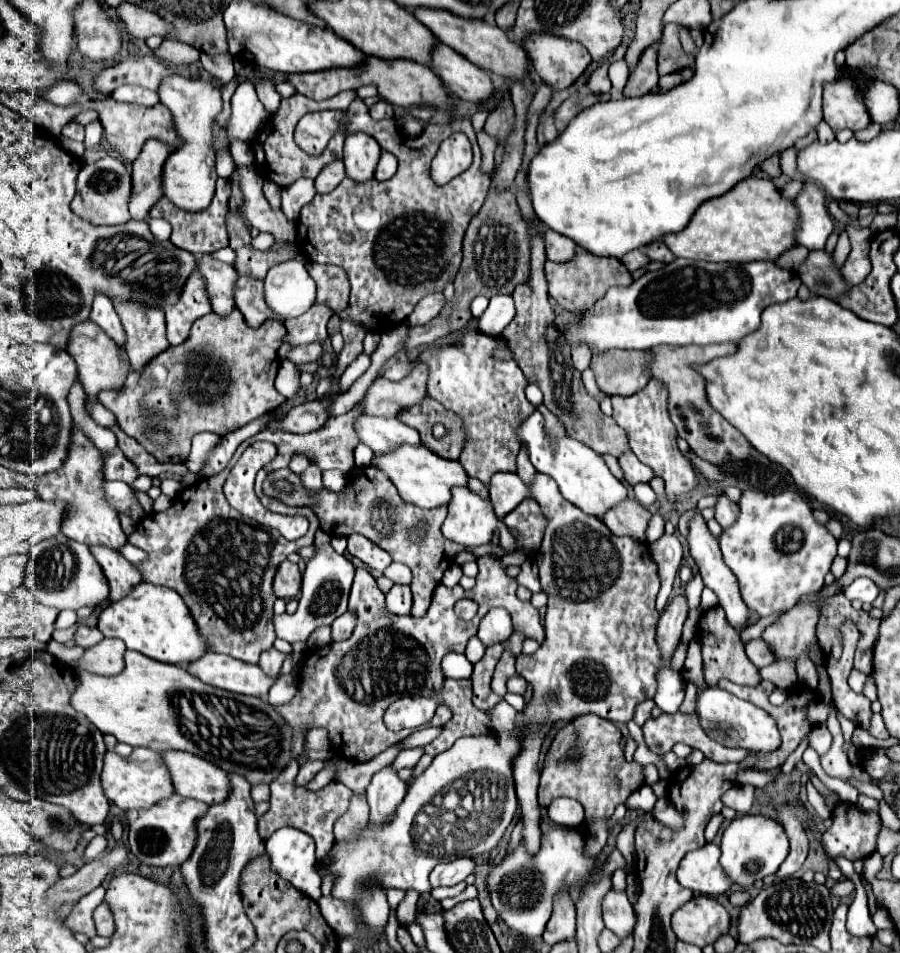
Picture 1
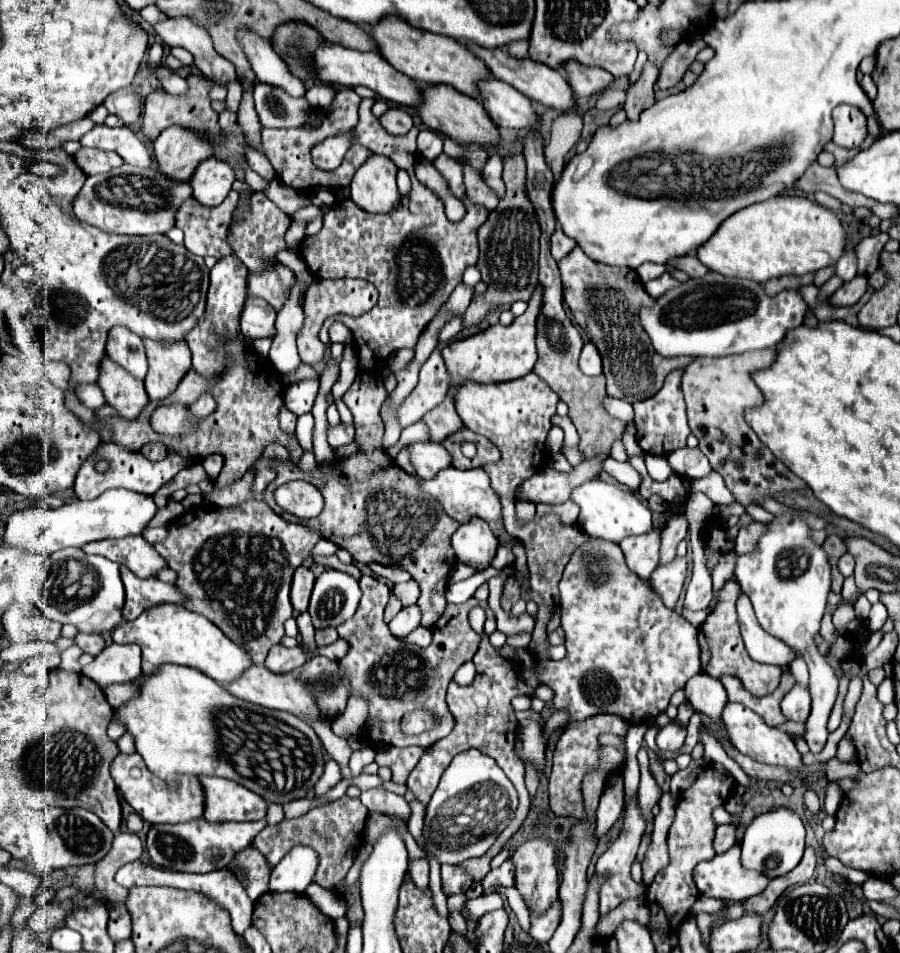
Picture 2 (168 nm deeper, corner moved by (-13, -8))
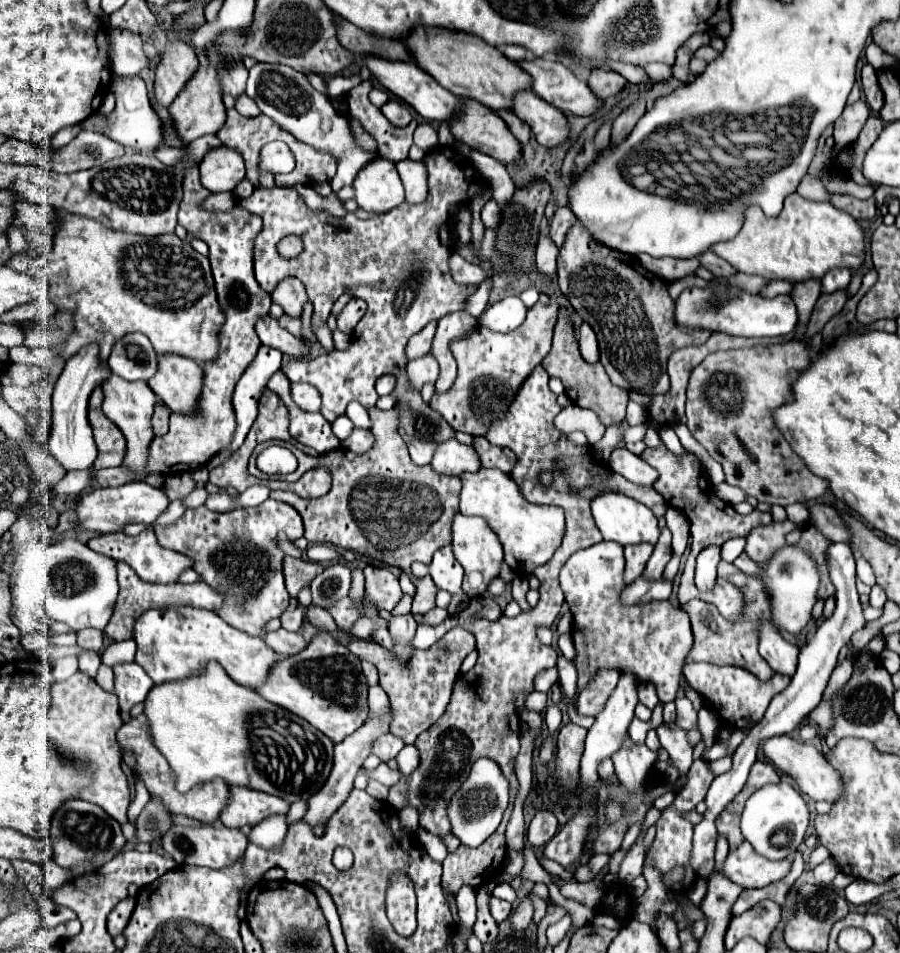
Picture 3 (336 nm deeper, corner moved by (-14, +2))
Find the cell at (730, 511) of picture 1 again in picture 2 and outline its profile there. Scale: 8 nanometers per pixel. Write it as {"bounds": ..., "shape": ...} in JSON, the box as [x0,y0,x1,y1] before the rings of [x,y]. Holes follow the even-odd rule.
{"bounds":[735,521,765,553],"shape":[[[753,521],[753,523],[745,525],[745,527],[741,527],[741,529],[739,529],[739,535],[737,535],[737,539],[735,539],[735,551],[737,551],[737,553],[753,551],[753,547],[755,547],[761,531],[765,531],[765,525],[759,523],[759,521]]]}

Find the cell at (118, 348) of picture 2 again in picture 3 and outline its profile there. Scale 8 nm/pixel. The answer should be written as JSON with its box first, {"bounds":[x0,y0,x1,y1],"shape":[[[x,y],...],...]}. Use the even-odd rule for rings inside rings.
{"bounds":[108,333,158,381],"shape":[[[130,333],[114,345],[108,367],[126,381],[150,381],[158,369],[158,357],[150,339],[142,333]]]}

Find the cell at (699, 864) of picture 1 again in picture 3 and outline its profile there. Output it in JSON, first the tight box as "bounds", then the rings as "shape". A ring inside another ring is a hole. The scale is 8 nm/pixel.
{"bounds":[722,841,792,887],"shape":[[[744,841],[736,851],[728,853],[722,873],[742,887],[766,887],[784,879],[790,867],[792,859],[786,857],[780,861],[770,861],[754,853],[754,847],[748,841]]]}

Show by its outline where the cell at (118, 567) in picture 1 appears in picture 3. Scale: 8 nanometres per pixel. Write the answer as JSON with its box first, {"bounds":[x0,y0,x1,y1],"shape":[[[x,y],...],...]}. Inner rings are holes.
{"bounds":[104,563,224,641],"shape":[[[118,563],[118,585],[120,585],[120,593],[116,599],[116,607],[114,607],[114,615],[110,619],[110,623],[106,625],[104,633],[108,635],[108,639],[112,641],[126,641],[134,637],[134,623],[136,619],[148,611],[148,609],[166,609],[166,607],[182,607],[182,605],[192,605],[192,607],[200,607],[200,609],[208,609],[208,611],[218,611],[224,603],[222,593],[218,593],[214,587],[210,587],[208,583],[192,583],[192,585],[150,585],[144,583],[126,563]]]}

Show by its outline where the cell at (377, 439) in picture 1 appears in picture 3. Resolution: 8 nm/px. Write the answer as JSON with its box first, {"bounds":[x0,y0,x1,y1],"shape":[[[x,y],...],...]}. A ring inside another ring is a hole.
{"bounds":[432,439,480,475],"shape":[[[456,439],[454,441],[444,441],[438,445],[432,465],[438,473],[444,475],[462,475],[462,473],[476,473],[480,465],[480,457],[474,447],[462,445]]]}

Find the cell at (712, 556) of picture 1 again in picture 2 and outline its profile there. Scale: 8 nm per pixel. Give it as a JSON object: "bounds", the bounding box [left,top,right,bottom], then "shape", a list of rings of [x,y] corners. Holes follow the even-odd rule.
{"bounds":[737,591,795,667],"shape":[[[743,591],[739,593],[739,599],[737,599],[737,615],[739,615],[741,637],[745,641],[745,647],[751,655],[751,659],[755,659],[759,663],[777,665],[777,667],[785,667],[795,659],[791,649],[781,639],[769,635],[757,623],[753,605],[751,605],[749,597]]]}

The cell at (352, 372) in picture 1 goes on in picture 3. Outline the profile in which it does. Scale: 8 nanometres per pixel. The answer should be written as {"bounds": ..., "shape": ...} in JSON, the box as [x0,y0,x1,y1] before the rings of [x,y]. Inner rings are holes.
{"bounds":[342,429,374,453],"shape":[[[354,429],[352,435],[342,443],[344,449],[352,451],[352,453],[368,453],[374,447],[374,435],[366,429]]]}

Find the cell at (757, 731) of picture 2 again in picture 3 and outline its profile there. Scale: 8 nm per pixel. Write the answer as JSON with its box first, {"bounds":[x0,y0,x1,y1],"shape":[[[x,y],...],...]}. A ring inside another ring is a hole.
{"bounds":[764,735,844,803],"shape":[[[778,735],[778,737],[770,737],[764,743],[764,753],[766,759],[780,771],[788,773],[800,787],[800,791],[804,795],[808,795],[814,801],[828,801],[828,803],[836,803],[844,797],[844,783],[840,773],[826,761],[826,757],[816,751],[814,745],[808,743],[800,743],[796,739],[790,739],[788,735]]]}

